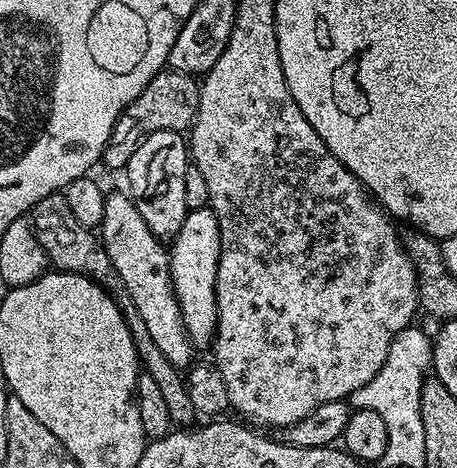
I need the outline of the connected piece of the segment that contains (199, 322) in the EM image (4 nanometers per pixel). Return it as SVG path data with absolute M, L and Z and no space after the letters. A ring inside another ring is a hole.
M194 208L184 220L182 230L171 241L170 270L172 289L180 302L180 317L188 331L189 338L197 349L207 349L216 334L216 279L220 257L220 227L212 209Z

